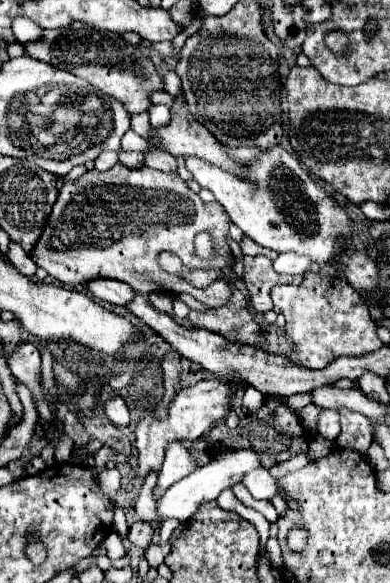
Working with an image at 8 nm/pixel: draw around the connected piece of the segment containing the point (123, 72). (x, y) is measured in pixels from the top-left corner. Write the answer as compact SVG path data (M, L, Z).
M73 21L61 29L43 31L39 41L23 43L23 49L33 59L47 61L63 71L69 71L71 75L87 79L93 87L99 87L99 91L115 97L129 115L149 111L153 107L151 93L163 89L163 81L155 69L155 63L151 57L139 53L139 45L127 43L119 33L95 29L81 21Z

